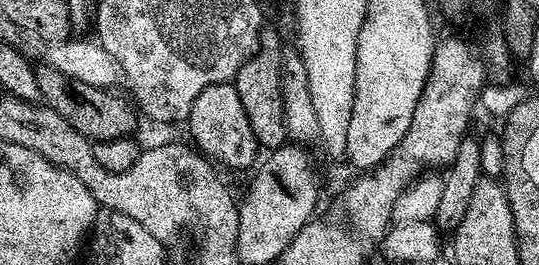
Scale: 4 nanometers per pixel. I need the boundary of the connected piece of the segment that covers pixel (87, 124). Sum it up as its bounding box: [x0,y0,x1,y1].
[36,65,137,143]

